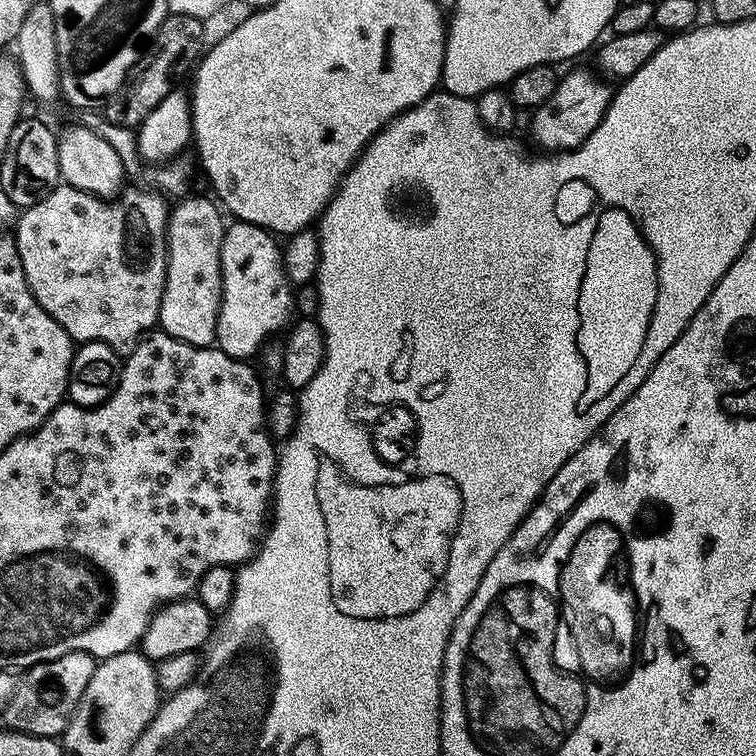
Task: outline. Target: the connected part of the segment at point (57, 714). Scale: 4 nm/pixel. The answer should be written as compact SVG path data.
M71 652L62 654L62 658L43 660L40 664L33 664L19 677L18 690L14 690L14 698L10 701L10 706L6 706L6 710L2 713L2 720L8 723L5 725L11 731L25 732L31 736L59 737L70 722L70 718L82 698L82 690L86 690L86 686L90 683L90 677L94 675L97 663L95 656L85 652Z

